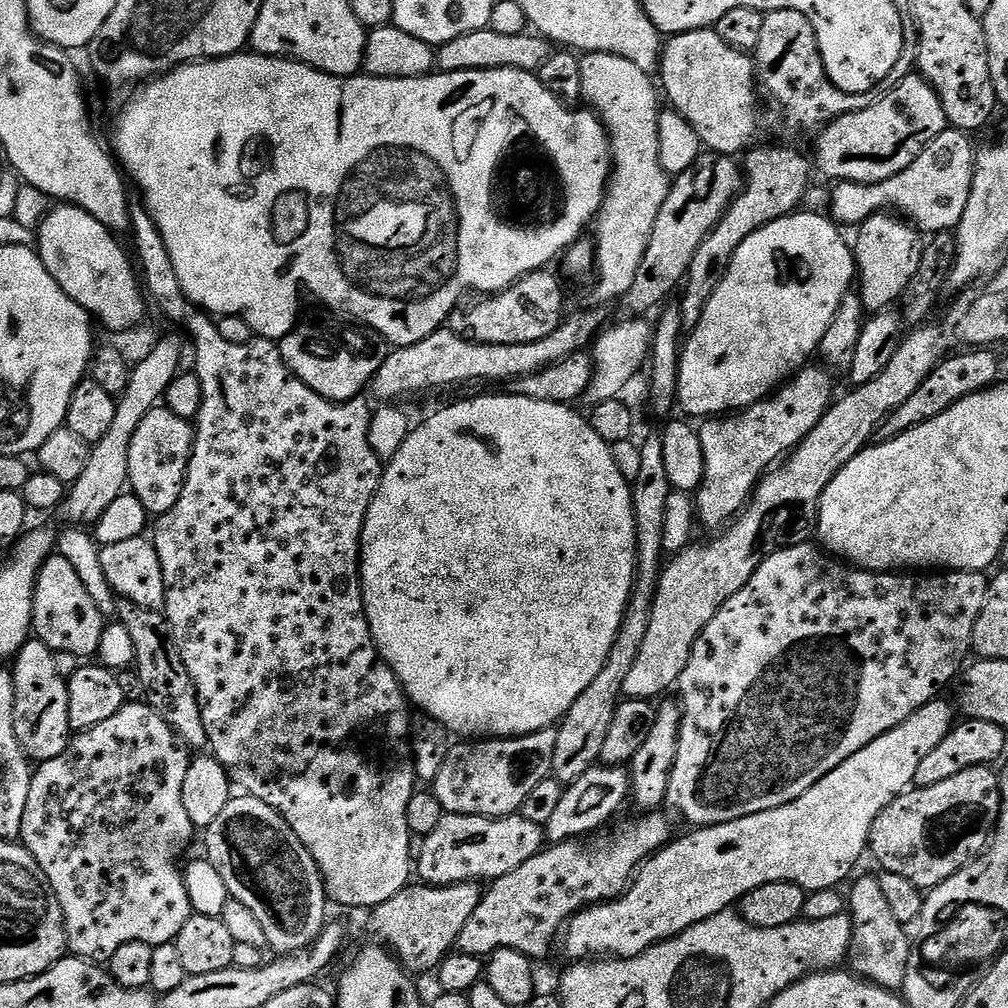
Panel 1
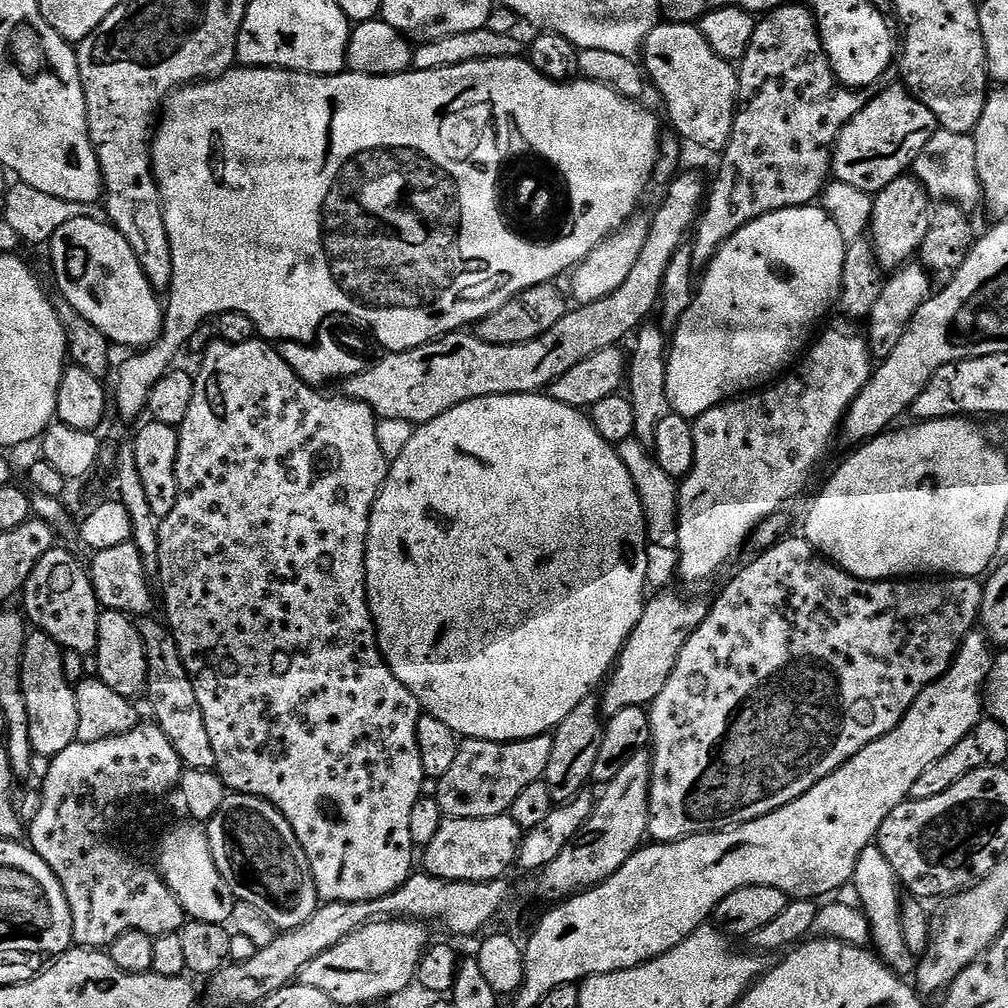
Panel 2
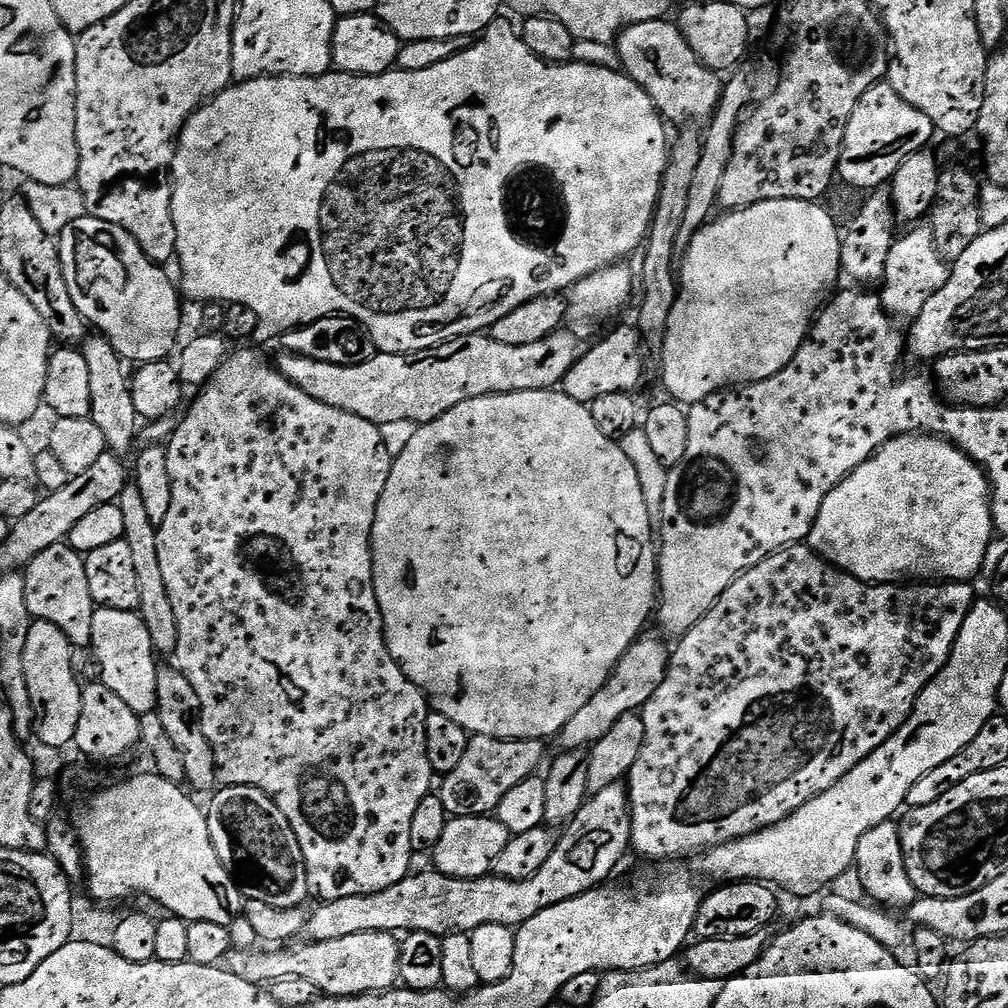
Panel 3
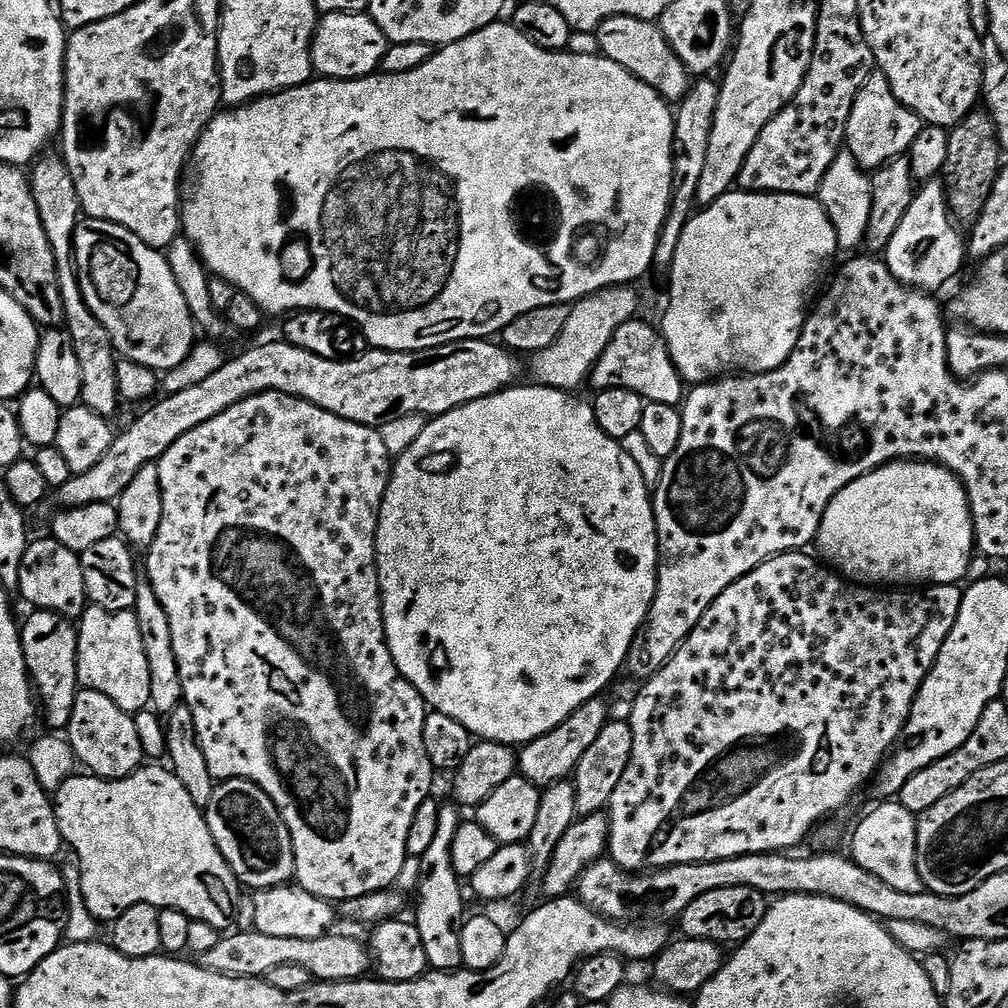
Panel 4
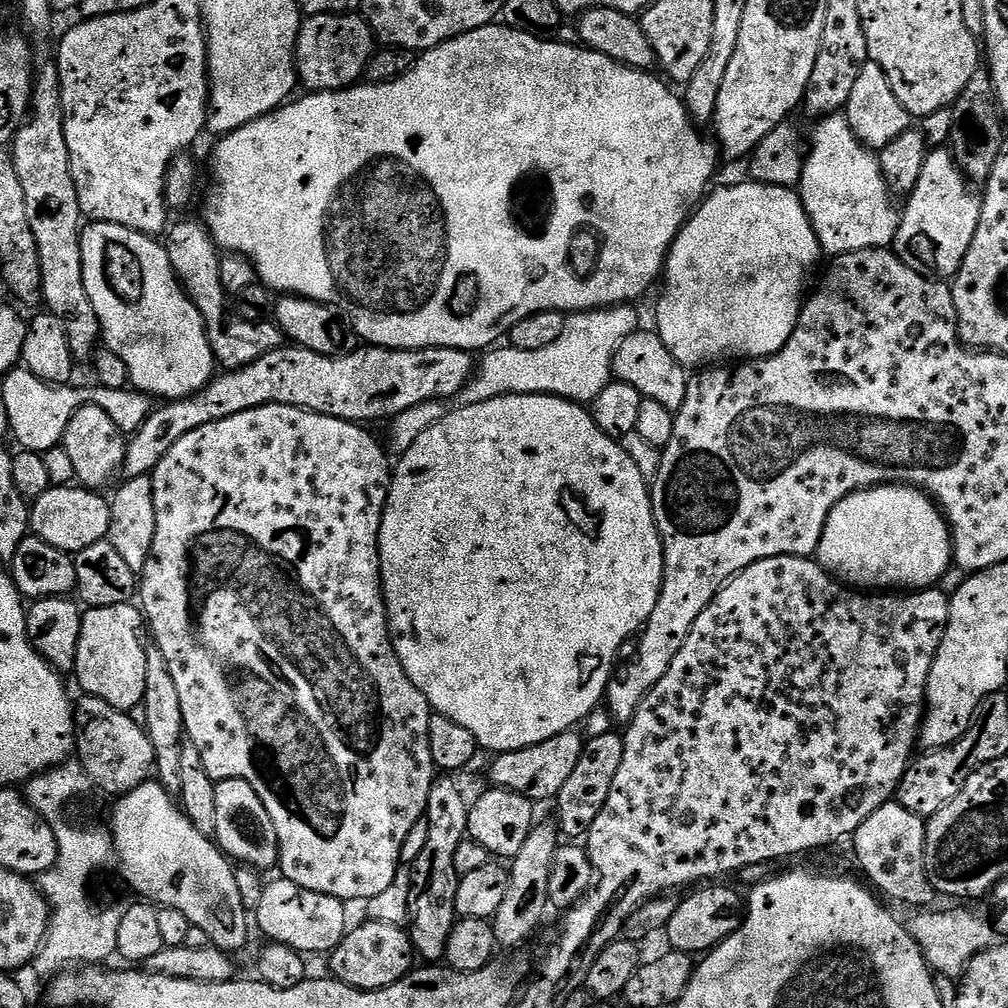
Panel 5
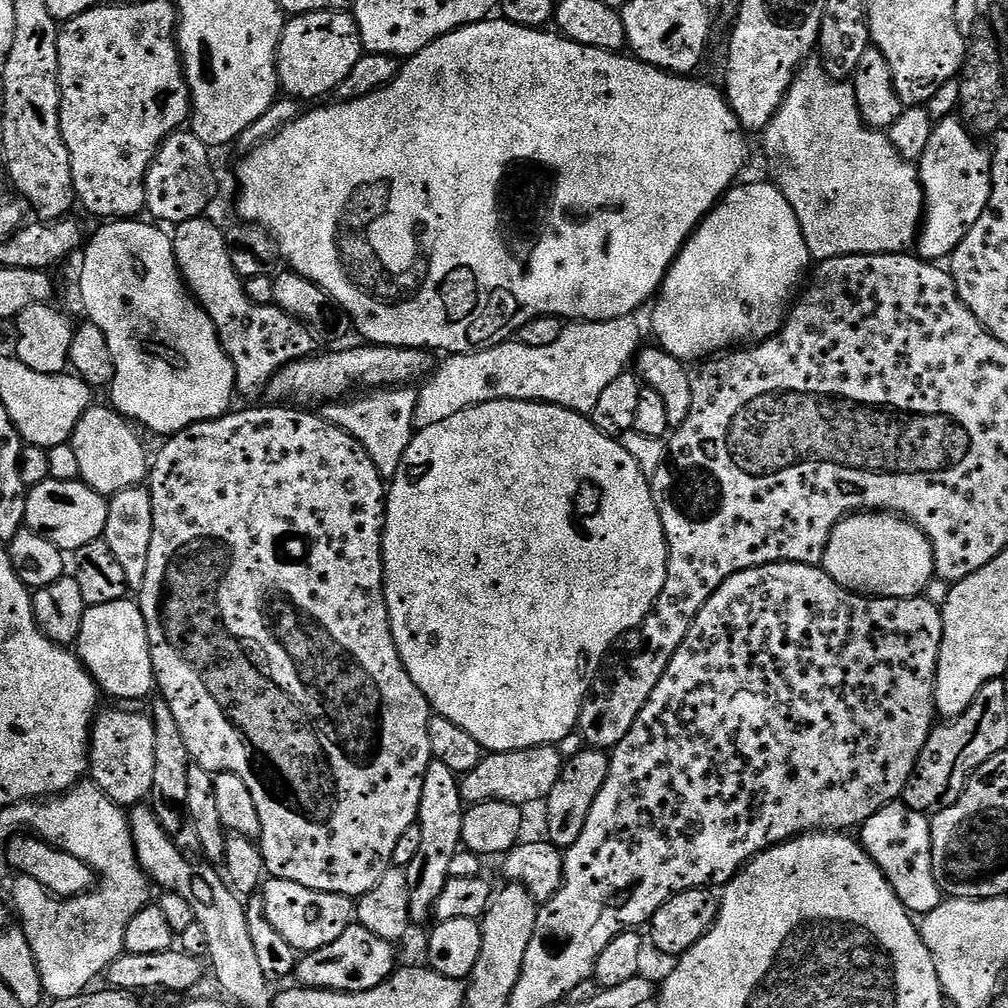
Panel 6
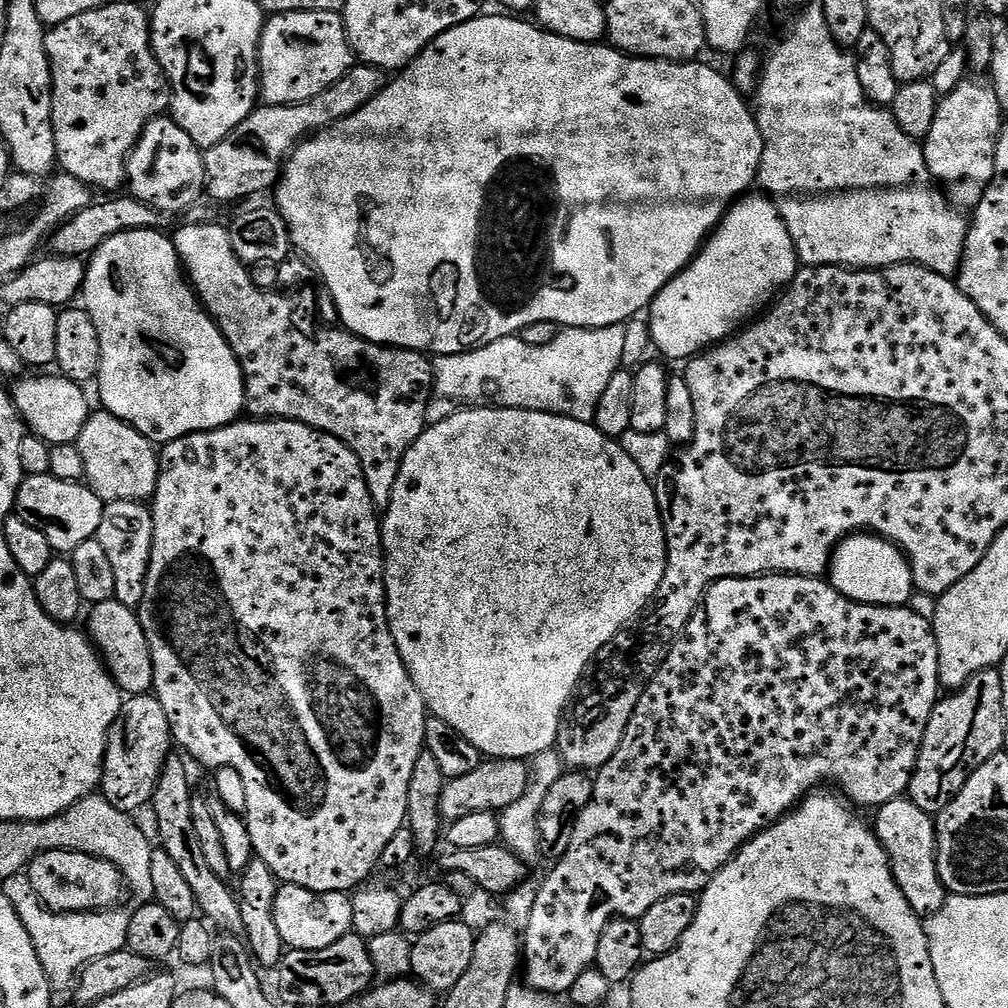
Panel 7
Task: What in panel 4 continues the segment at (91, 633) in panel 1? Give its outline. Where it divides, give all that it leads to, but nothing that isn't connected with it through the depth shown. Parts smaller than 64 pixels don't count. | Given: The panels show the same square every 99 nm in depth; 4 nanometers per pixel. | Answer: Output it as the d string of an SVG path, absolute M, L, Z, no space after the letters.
M45 538L45 540L33 539L26 550L26 558L22 558L22 570L18 574L20 590L19 599L22 598L28 604L33 604L33 609L41 612L53 612L66 617L73 622L79 621L84 611L89 607L90 601L86 594L86 582L82 582L82 562L79 555L62 546L62 542Z

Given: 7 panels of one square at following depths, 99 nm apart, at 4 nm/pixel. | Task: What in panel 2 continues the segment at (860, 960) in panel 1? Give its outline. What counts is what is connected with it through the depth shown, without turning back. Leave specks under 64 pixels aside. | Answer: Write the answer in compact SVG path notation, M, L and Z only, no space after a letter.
M869 846L866 850L862 850L862 854L854 866L850 884L851 887L856 887L856 896L860 899L858 907L867 918L872 931L870 944L875 955L879 956L882 963L895 976L911 977L915 973L918 958L906 946L905 935L902 932L902 895L900 896L902 885L896 879L894 866L890 866L890 862L886 862L886 854L882 854L879 846Z

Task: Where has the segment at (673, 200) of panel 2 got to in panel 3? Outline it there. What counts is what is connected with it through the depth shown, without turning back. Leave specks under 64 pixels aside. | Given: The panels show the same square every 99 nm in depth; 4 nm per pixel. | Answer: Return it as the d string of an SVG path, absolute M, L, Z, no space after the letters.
M567 330L551 332L546 338L530 342L526 346L506 346L506 342L498 342L492 339L491 335L477 334L459 336L421 352L406 354L380 352L373 354L368 360L360 361L359 364L318 362L314 358L296 356L292 352L285 351L284 356L274 360L274 367L287 380L294 382L298 390L306 390L310 398L326 402L326 406L334 406L346 414L358 414L358 418L366 418L366 422L371 424L410 422L419 426L437 420L439 416L454 410L454 406L470 398L497 396L503 392L543 392L555 389L566 378L574 362L584 357L585 351L585 345L580 345L579 338Z

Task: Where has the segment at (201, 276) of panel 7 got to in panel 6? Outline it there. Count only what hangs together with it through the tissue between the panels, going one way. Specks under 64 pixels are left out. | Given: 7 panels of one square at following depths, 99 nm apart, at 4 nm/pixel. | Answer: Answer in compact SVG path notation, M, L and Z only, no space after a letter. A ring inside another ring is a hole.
M208 218L177 224L172 236L172 249L185 288L188 289L192 299L200 305L200 309L208 315L210 322L214 322L214 330L218 334L220 345L234 366L236 392L239 395L256 396L259 392L261 395L274 378L276 371L285 368L290 362L305 360L308 356L313 355L314 337L307 324L303 324L300 320L293 320L290 314L286 314L273 303L255 304L250 302L250 298L246 298L244 280L234 270L222 228L220 232L219 226L211 224ZM412 386L377 388L367 394L329 402L323 405L322 415L355 438L364 447L366 454L370 454L370 462L374 462L378 474L390 482L394 474L398 474L398 466L402 466L402 458L414 435L416 393L417 389Z

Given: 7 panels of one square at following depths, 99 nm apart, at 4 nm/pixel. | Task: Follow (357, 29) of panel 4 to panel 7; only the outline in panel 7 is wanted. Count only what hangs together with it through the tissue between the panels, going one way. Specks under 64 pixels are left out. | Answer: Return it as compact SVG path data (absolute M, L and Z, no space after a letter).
M285 12L265 23L260 39L260 95L266 104L297 104L322 94L338 78L347 74L354 63L352 44L344 28L344 17L338 12Z

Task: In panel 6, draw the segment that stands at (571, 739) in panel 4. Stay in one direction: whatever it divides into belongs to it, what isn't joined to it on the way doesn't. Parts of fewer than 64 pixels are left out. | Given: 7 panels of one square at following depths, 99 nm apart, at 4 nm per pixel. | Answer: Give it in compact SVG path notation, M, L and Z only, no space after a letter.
M543 744L533 748L523 748L513 752L494 752L474 766L474 770L460 776L460 796L465 805L485 804L488 800L497 800L507 804L525 806L547 800L558 774L564 769L565 757L560 756L559 747Z

